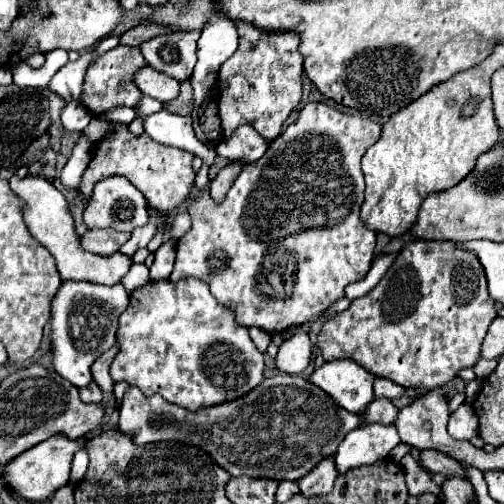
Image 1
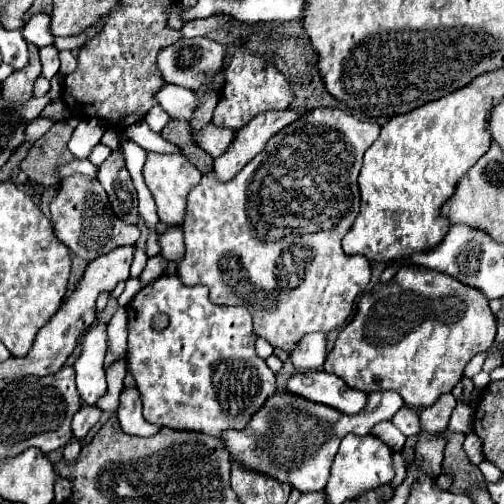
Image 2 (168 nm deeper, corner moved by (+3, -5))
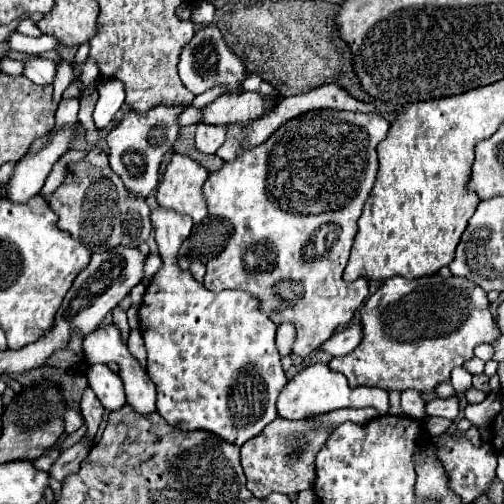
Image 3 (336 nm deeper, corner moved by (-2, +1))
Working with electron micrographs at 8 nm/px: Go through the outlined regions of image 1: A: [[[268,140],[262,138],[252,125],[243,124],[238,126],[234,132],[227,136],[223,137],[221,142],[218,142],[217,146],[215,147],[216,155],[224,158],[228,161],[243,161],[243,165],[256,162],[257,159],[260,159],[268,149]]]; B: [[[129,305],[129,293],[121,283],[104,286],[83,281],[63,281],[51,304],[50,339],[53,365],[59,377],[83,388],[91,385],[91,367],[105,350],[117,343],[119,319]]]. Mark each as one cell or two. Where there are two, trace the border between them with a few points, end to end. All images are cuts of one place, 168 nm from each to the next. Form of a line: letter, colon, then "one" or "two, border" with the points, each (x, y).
A: one
B: one

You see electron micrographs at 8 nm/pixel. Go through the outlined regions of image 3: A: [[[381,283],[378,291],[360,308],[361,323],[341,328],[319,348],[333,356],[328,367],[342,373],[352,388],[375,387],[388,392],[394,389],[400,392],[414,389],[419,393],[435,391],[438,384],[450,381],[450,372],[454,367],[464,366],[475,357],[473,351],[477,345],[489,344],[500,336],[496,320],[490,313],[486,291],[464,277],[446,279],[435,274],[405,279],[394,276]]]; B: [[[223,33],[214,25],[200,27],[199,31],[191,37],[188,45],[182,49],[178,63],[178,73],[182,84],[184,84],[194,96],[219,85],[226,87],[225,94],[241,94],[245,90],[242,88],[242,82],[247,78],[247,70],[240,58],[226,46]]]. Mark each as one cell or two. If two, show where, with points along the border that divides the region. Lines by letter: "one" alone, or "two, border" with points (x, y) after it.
A: two, border (361, 323), (362, 338), (358, 344), (346, 354), (333, 357)
B: one

